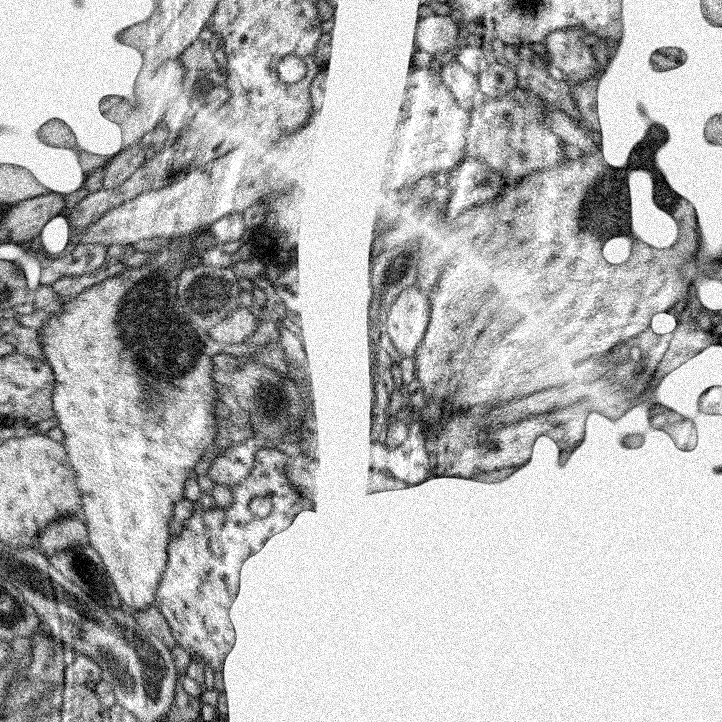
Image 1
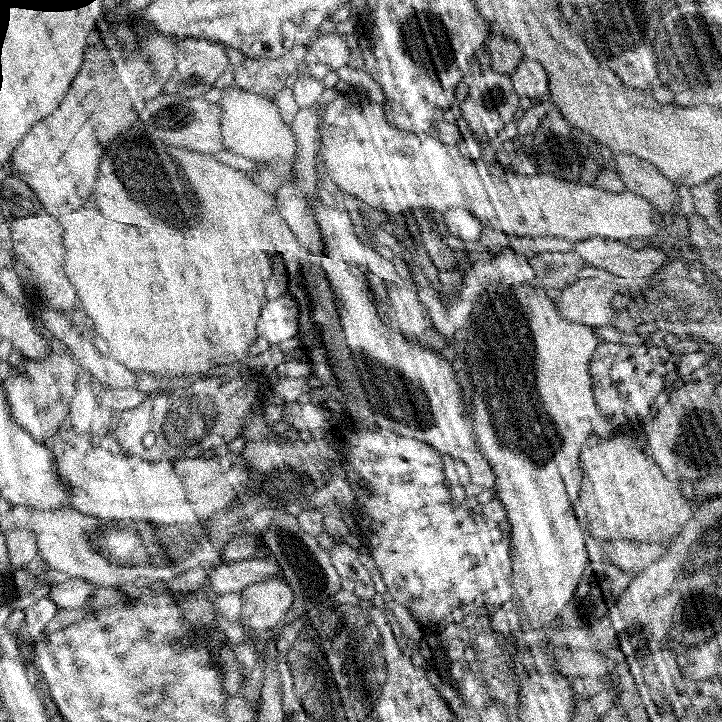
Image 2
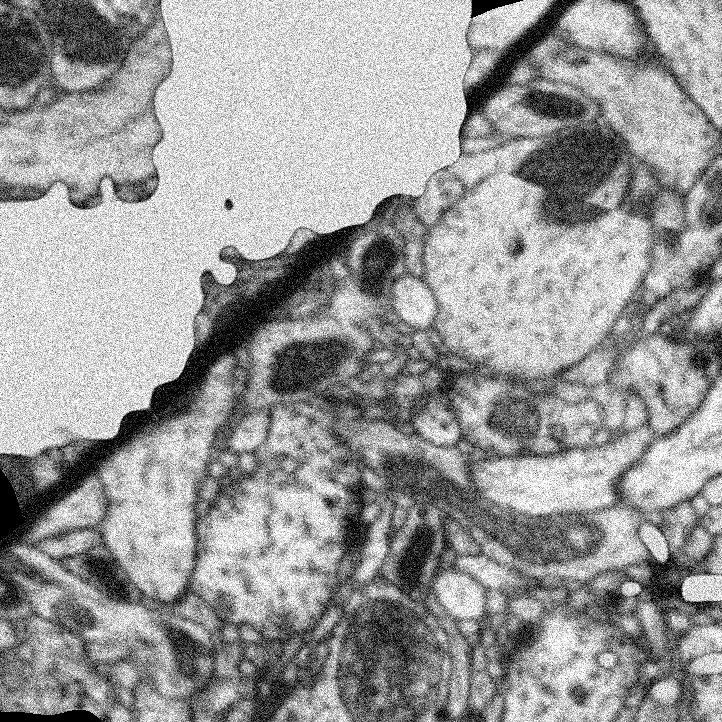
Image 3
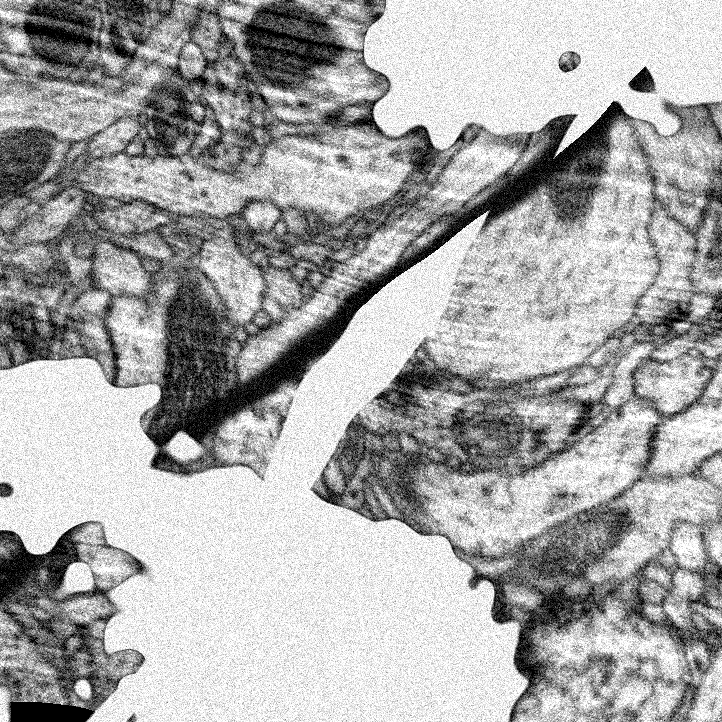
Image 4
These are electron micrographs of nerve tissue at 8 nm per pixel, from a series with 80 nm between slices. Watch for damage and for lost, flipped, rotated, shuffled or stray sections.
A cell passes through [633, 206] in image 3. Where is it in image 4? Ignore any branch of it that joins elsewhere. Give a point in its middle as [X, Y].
[669, 301]

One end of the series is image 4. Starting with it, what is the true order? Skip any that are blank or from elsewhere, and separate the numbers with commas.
4, 2, 3, 1

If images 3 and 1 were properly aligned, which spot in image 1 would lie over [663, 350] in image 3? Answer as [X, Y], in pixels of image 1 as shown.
[700, 343]

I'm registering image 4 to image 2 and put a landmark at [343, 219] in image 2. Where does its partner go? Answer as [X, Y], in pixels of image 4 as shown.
[381, 234]

